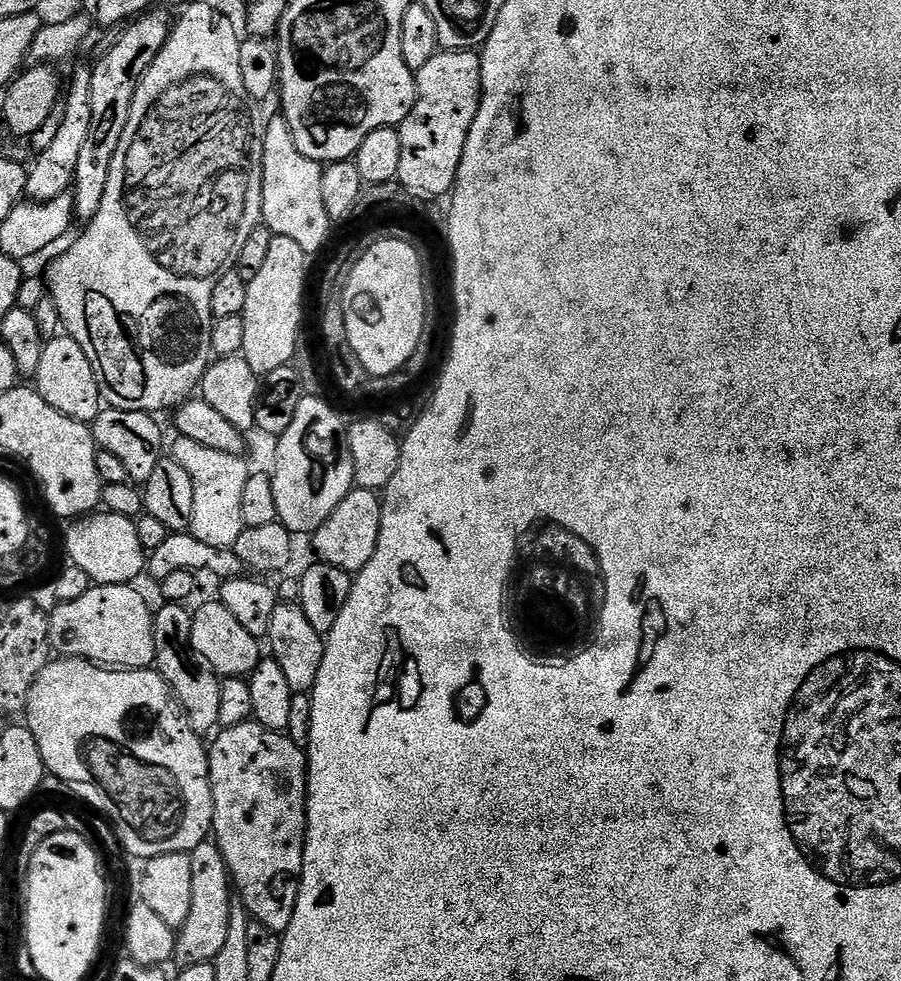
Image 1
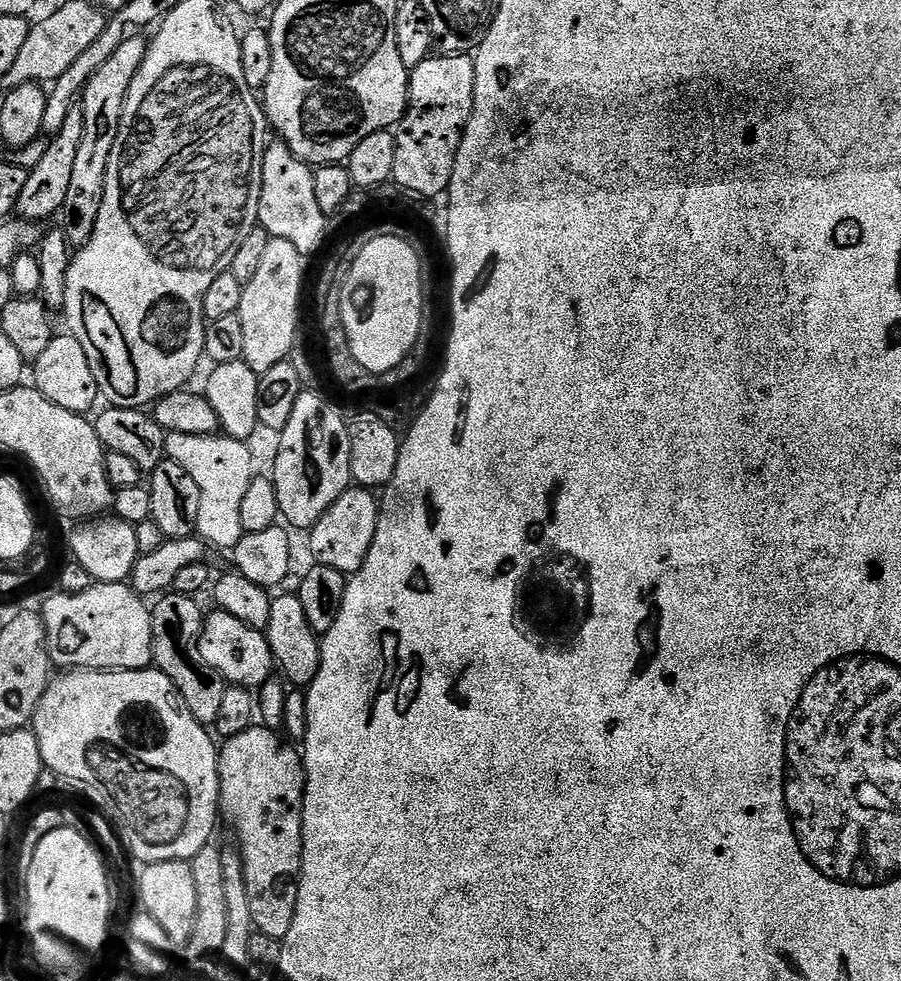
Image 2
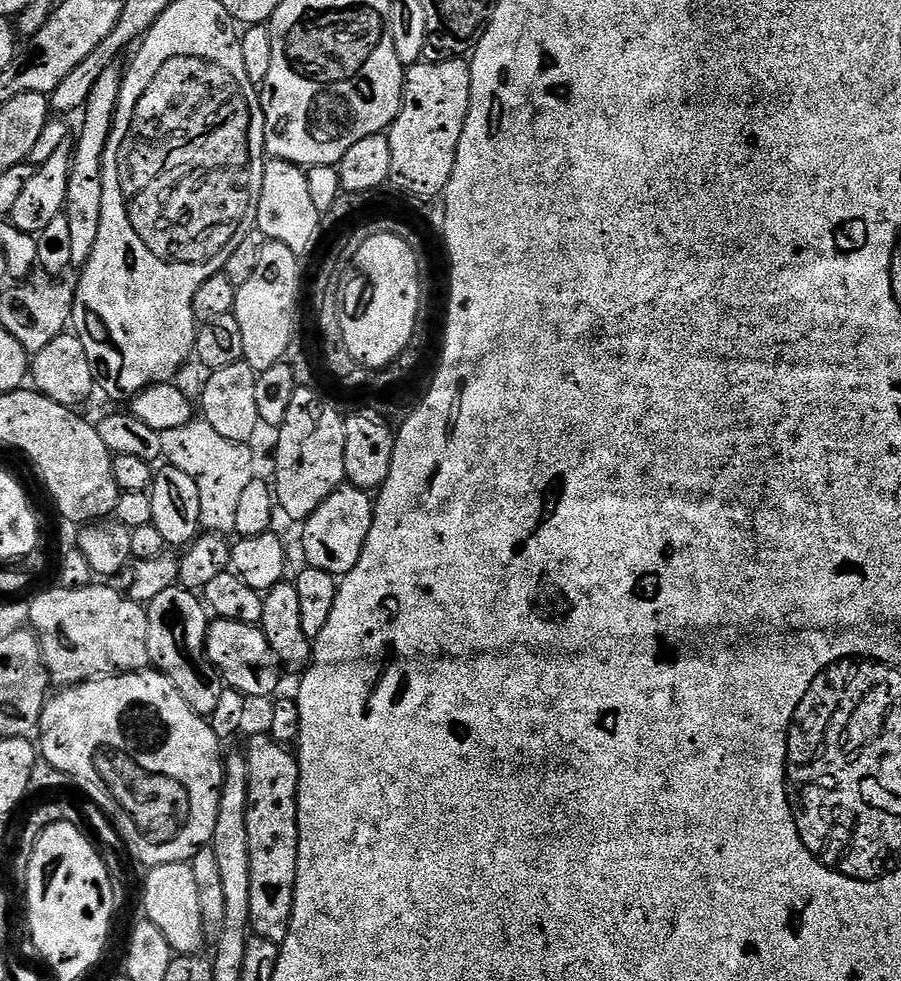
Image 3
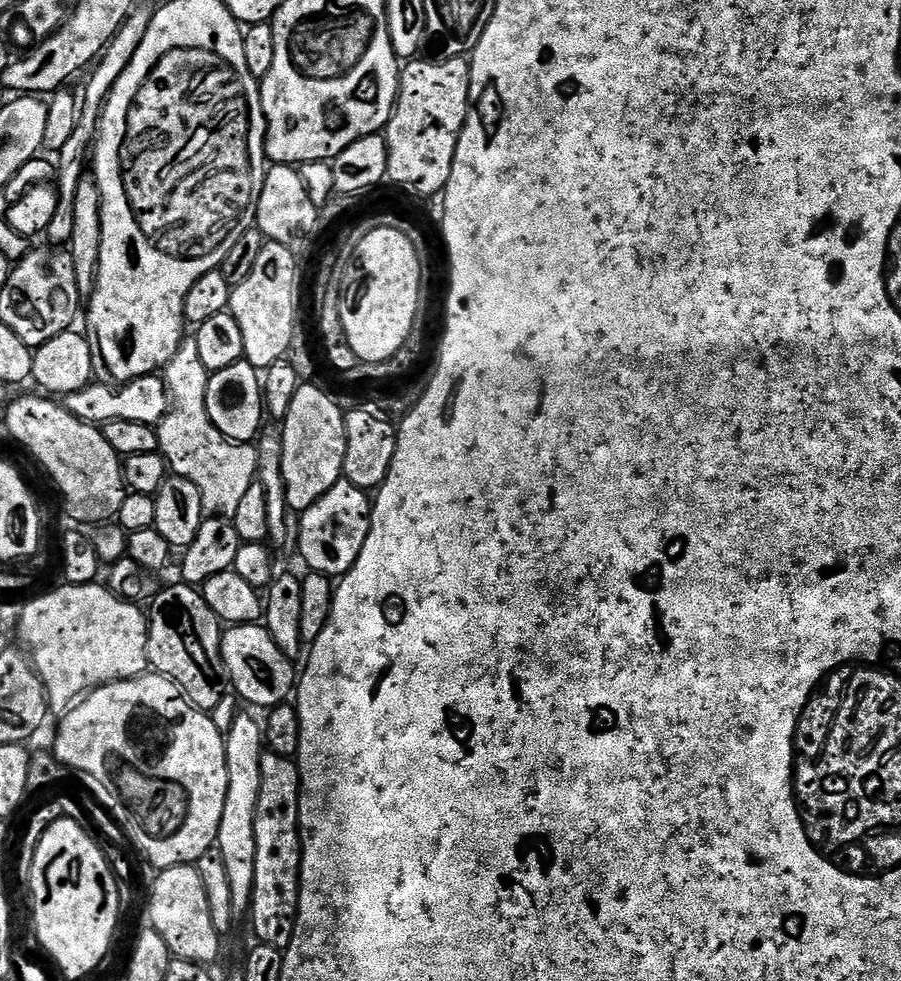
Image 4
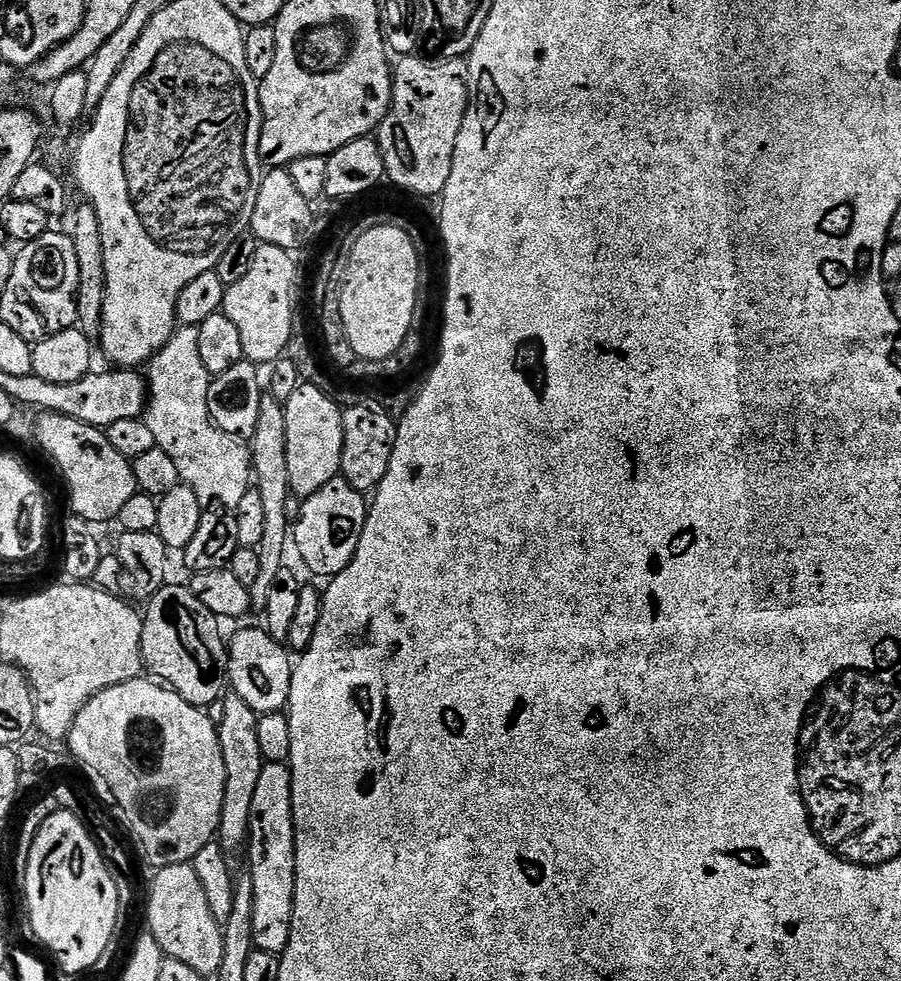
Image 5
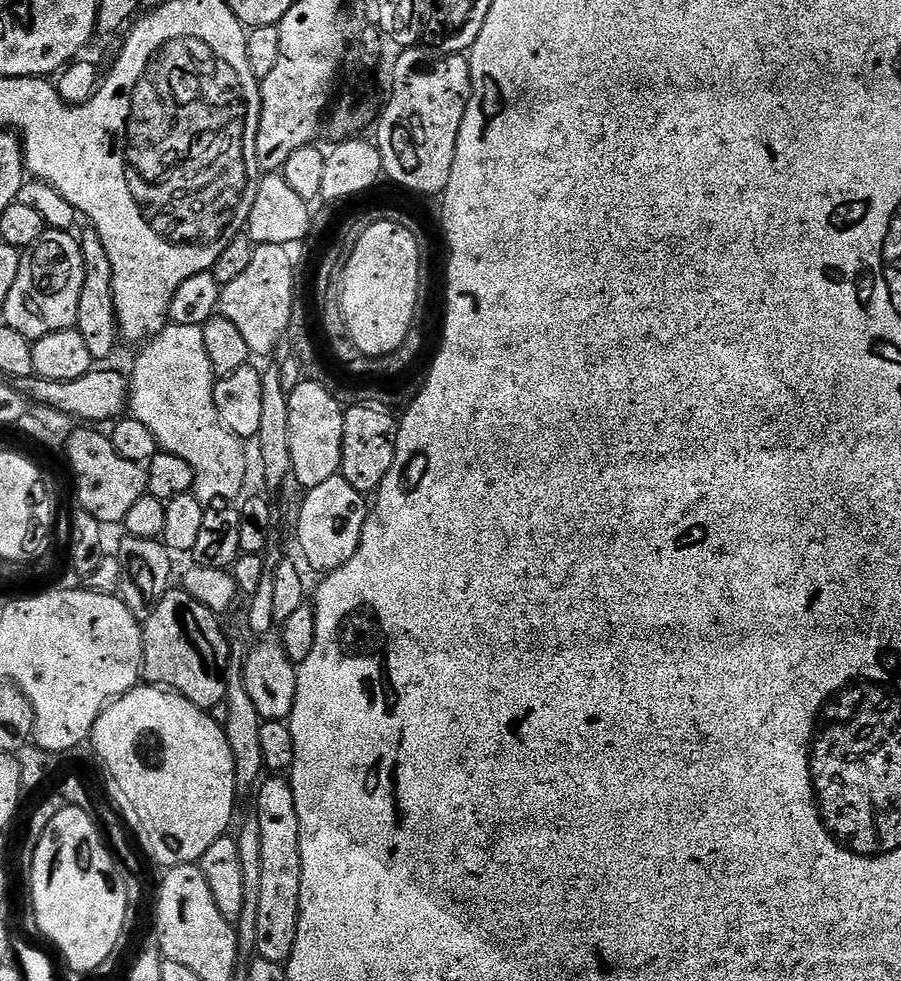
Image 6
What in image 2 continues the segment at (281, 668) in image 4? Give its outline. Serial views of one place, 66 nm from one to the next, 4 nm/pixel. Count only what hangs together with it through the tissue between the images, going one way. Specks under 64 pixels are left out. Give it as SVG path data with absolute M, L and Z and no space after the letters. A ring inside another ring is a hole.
M219 610L209 611L200 631L198 650L202 654L202 662L206 662L206 666L213 668L232 686L259 690L274 673L274 661L267 635L259 628L246 626L246 622L238 622L234 614Z

